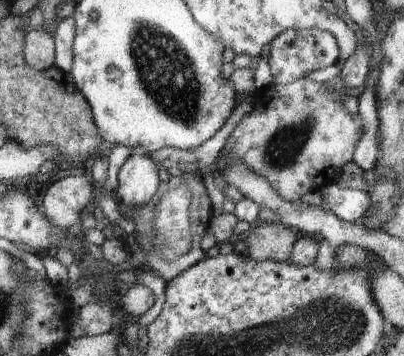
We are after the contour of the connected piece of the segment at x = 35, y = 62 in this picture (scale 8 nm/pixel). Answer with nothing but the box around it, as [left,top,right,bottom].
[24,27,54,70]

